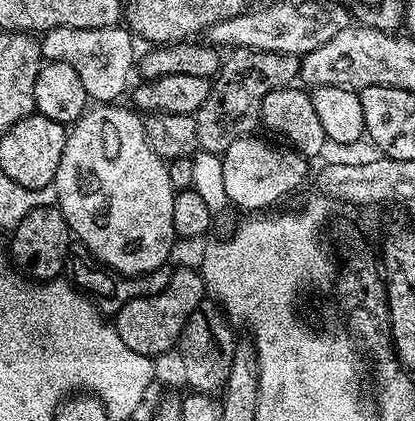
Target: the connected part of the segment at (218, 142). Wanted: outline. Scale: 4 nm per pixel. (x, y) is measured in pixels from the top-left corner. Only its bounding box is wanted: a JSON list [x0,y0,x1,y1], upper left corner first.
[193,48,301,156]

